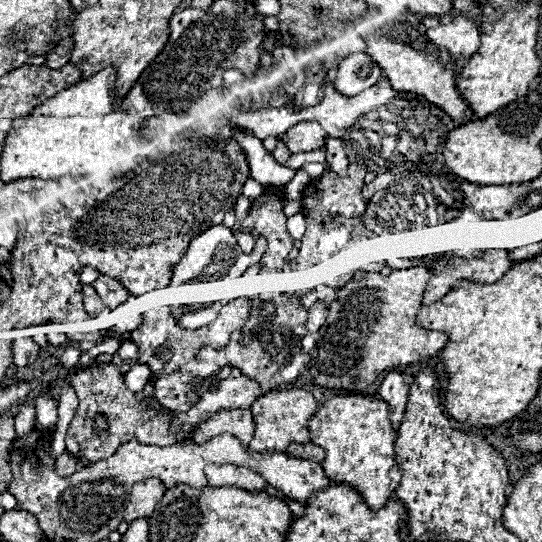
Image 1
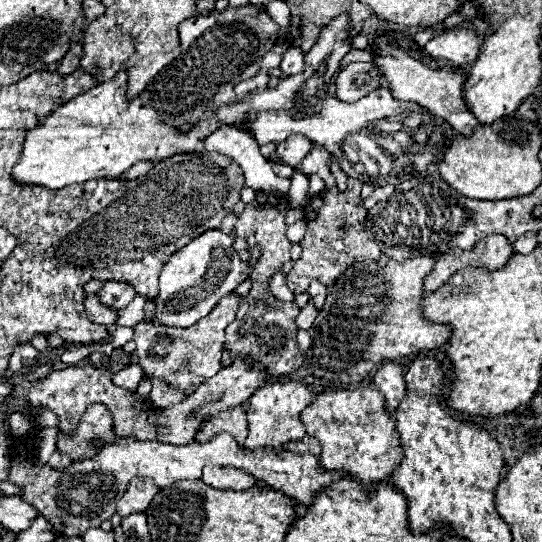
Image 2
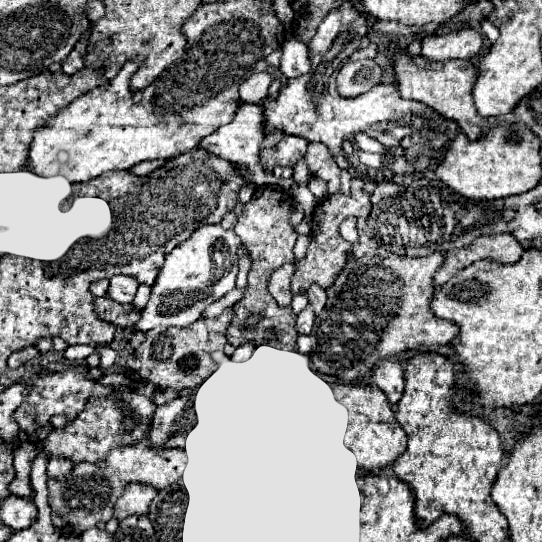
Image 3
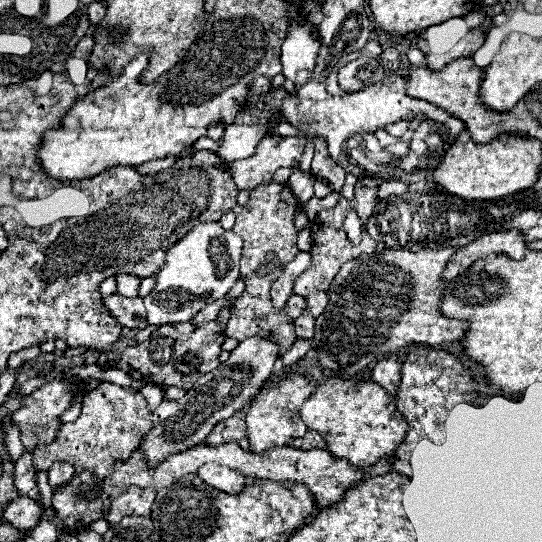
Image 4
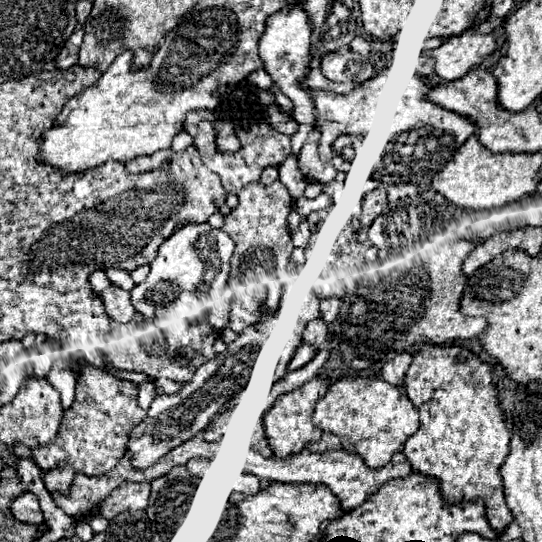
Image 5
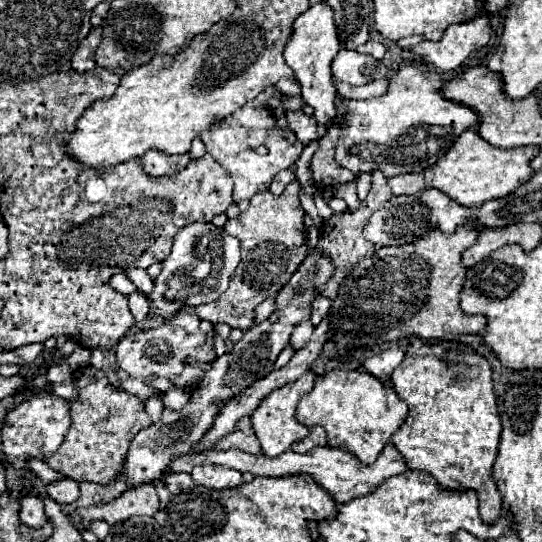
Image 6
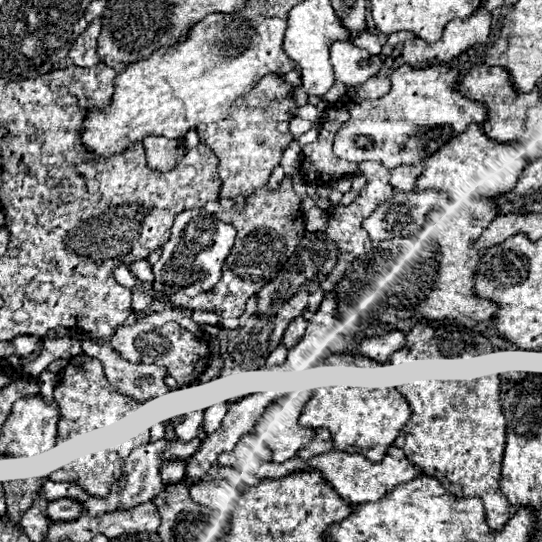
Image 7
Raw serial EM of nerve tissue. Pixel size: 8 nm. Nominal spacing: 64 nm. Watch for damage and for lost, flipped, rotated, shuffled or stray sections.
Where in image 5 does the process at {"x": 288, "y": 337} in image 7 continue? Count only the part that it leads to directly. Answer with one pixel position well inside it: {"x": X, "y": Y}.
{"x": 315, "y": 335}

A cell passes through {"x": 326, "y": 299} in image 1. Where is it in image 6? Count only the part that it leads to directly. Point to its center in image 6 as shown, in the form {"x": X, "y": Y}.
{"x": 321, "y": 306}

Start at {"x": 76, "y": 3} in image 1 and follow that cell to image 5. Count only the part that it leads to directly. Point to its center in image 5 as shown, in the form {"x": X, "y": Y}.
{"x": 84, "y": 7}

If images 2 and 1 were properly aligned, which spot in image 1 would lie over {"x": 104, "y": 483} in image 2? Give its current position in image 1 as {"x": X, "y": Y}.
{"x": 110, "y": 492}

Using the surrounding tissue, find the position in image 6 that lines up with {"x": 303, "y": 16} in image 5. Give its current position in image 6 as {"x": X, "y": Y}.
{"x": 321, "y": 21}

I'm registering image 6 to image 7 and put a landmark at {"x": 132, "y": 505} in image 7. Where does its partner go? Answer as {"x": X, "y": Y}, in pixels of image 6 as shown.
{"x": 133, "y": 490}

